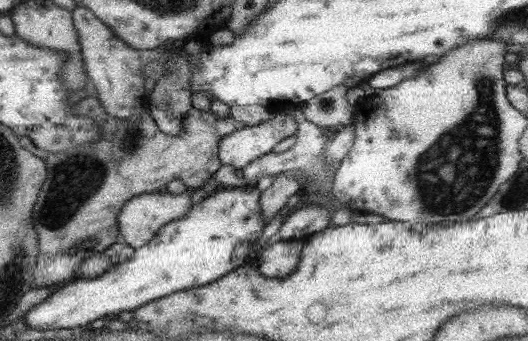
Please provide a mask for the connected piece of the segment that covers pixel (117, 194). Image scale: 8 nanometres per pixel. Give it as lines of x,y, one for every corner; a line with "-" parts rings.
84,97
74,104
74,112
80,116
94,118
98,124
102,122
102,140
72,152
46,152
46,178
39,188
32,213
30,214
34,230
37,232
39,255
35,258
33,270
33,288
51,286
54,283
71,283
81,263
92,254
101,254
105,248
119,241
118,210
134,196
147,192
157,192
160,186
166,186
173,180
179,180
188,189
200,189
210,177
221,167
218,160
218,144
222,136
226,136
243,127
241,122
228,118
218,118
211,111
192,110
181,122
180,132
176,136
164,135
158,130
149,112
140,112
125,119
117,119
104,112
95,97

